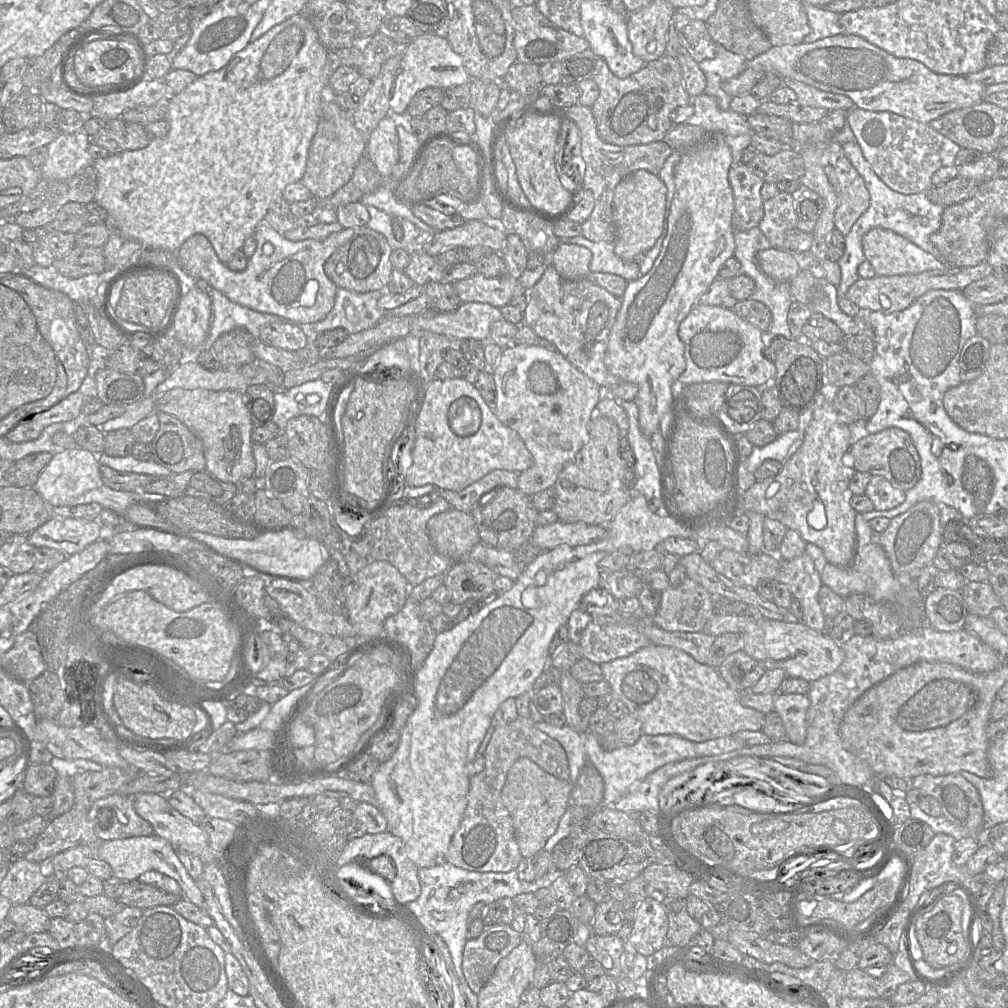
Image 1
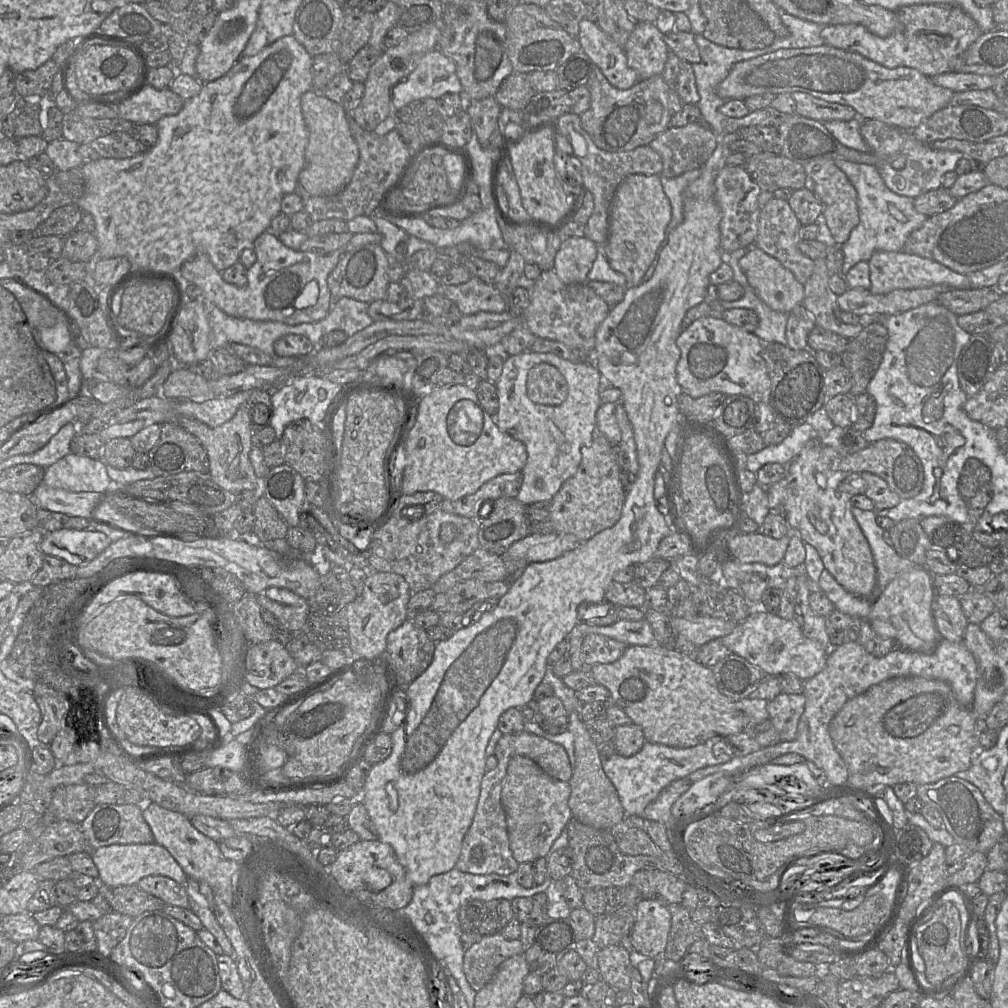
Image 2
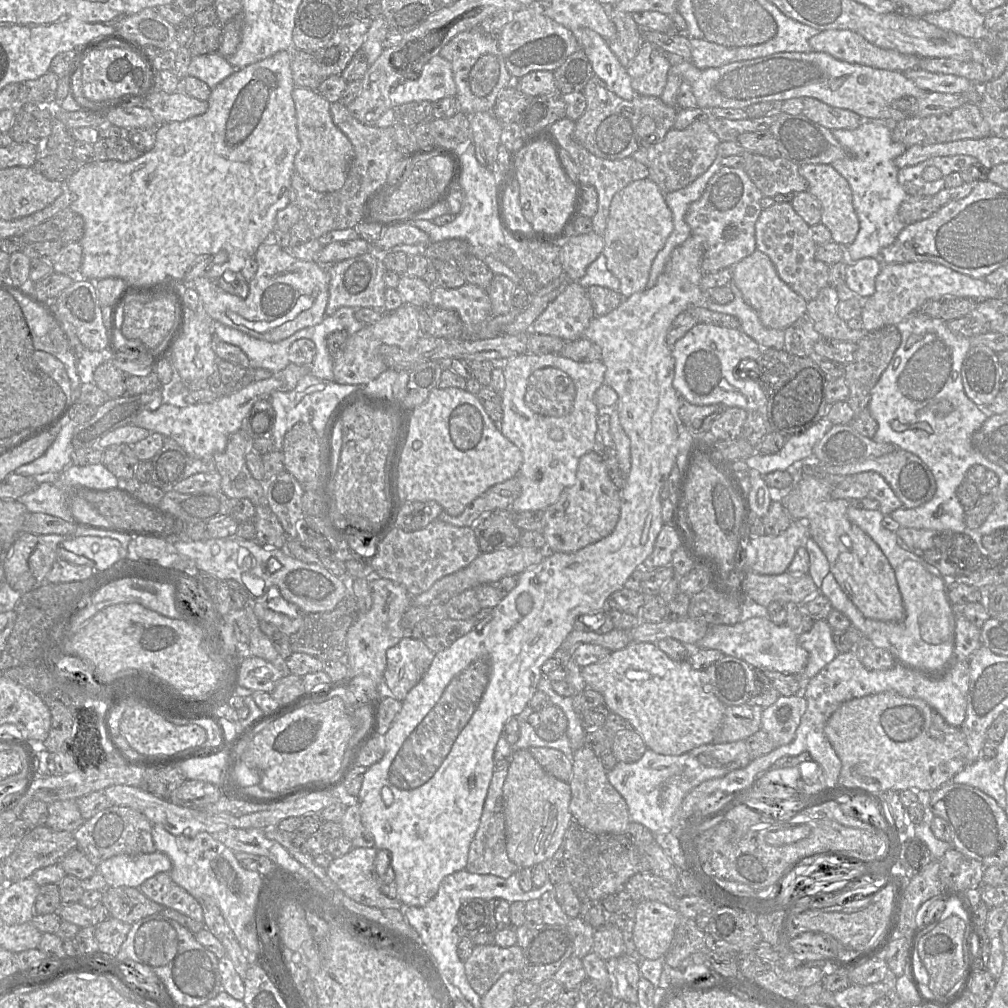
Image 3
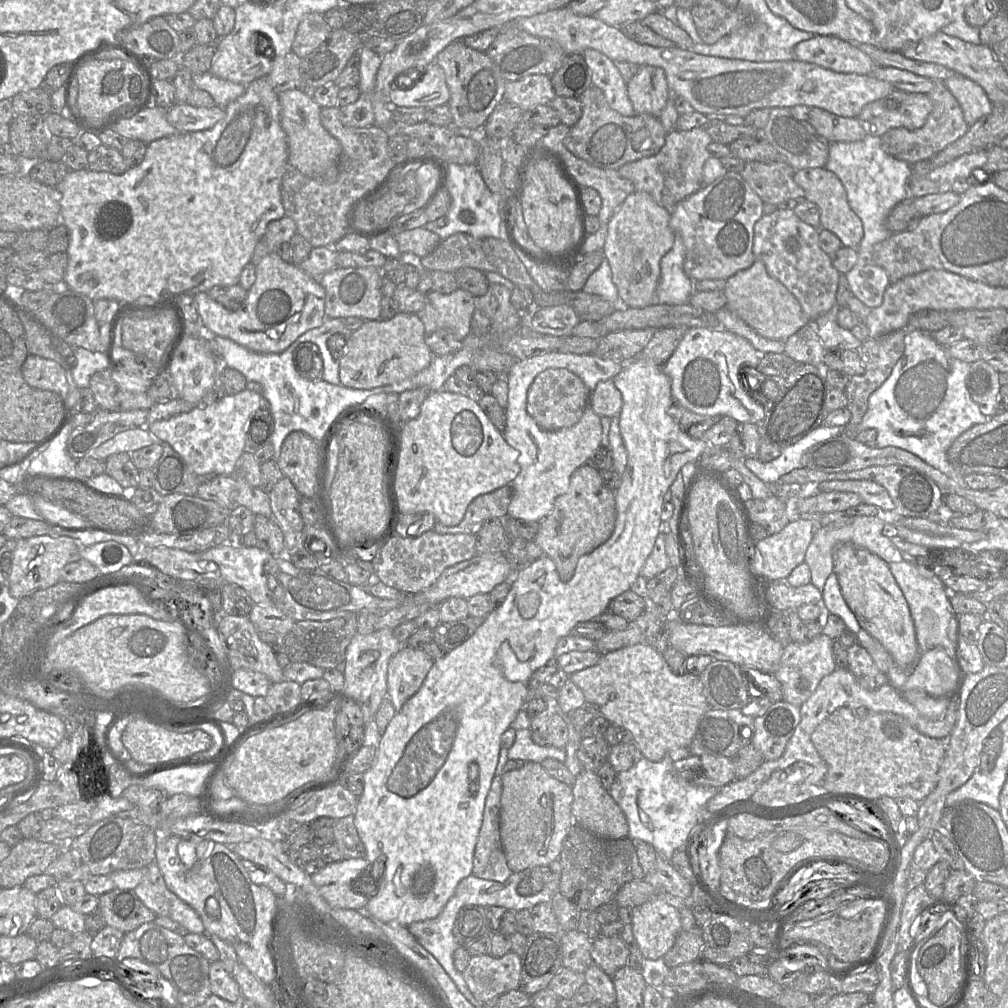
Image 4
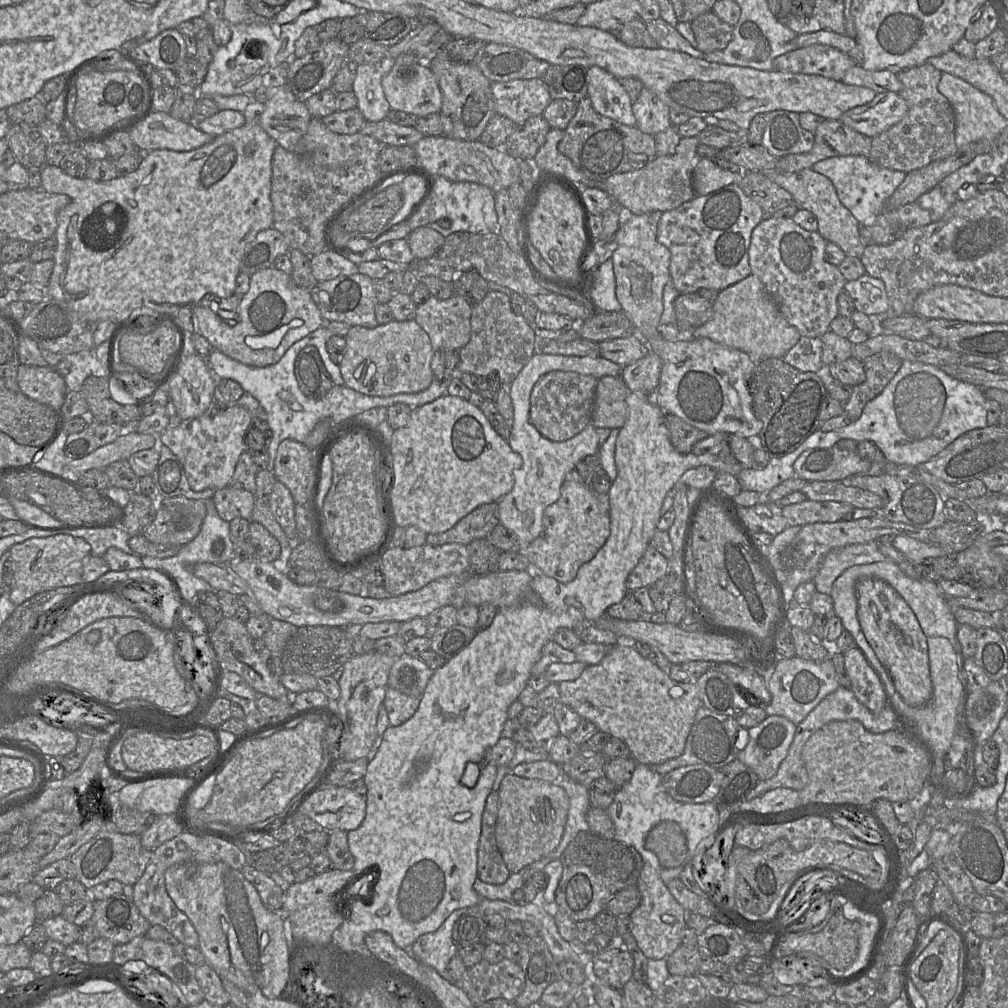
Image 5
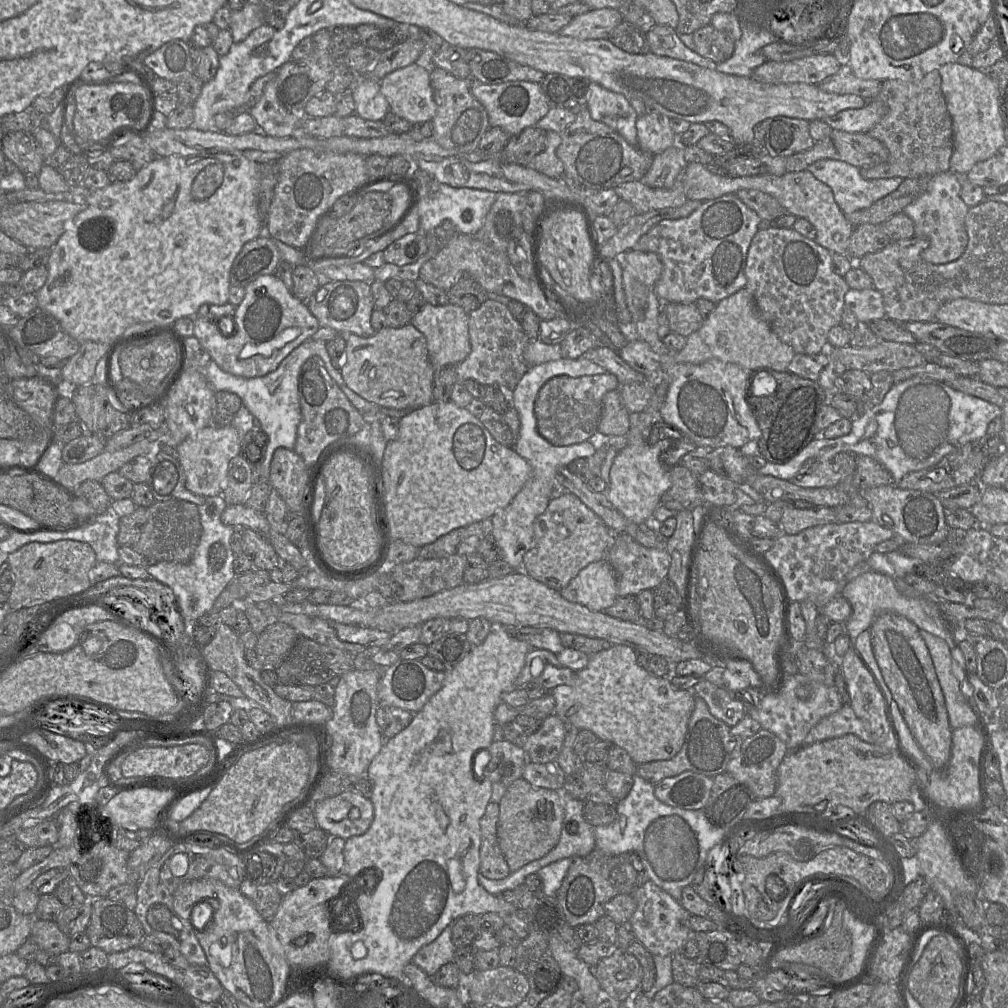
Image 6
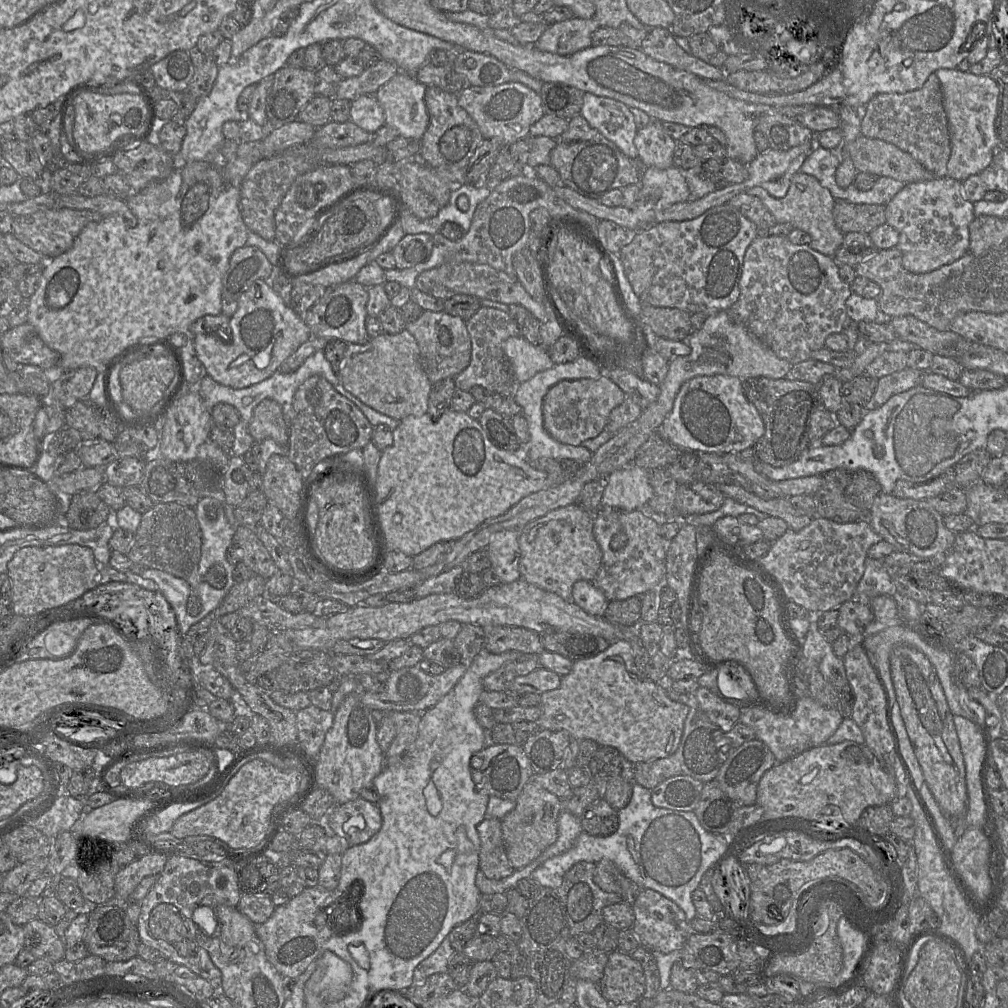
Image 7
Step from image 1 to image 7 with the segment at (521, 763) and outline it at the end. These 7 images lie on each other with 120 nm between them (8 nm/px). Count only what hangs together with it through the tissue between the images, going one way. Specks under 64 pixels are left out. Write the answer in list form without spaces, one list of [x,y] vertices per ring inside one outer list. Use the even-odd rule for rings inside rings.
[[[528,781],[515,807],[501,820],[501,830],[507,858],[514,870],[530,864],[557,839],[558,816],[562,800],[533,781]]]

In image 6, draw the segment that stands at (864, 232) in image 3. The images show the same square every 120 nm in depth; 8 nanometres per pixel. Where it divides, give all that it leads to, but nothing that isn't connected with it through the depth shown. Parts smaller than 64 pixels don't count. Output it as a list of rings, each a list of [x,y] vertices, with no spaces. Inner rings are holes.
[[[821,159],[809,165],[806,169],[816,179],[829,186],[833,192],[834,199],[844,214],[849,214],[861,209],[870,207],[879,199],[887,196],[903,182],[901,177],[864,179],[861,176],[860,168],[847,162],[834,159]]]

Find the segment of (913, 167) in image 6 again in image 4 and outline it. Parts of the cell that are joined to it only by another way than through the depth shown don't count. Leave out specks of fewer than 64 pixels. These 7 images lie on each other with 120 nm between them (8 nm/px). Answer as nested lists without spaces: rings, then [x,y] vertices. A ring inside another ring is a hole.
[[[934,80],[934,88],[927,95],[932,100],[933,109],[922,127],[917,129],[893,128],[880,137],[881,147],[887,154],[910,165],[933,157],[962,137],[969,129],[958,101],[947,89],[943,80]]]

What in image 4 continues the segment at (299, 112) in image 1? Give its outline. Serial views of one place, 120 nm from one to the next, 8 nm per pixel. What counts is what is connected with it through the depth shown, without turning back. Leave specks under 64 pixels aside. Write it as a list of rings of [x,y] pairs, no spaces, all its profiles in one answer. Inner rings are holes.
[[[264,76],[249,83],[246,86],[245,92],[225,107],[224,118],[218,121],[212,128],[207,130],[201,130],[201,131],[190,131],[186,133],[178,133],[176,135],[163,137],[148,143],[146,153],[144,155],[142,162],[137,166],[128,168],[122,174],[112,174],[109,172],[97,172],[97,171],[92,171],[90,169],[69,171],[65,175],[65,177],[55,186],[62,194],[61,205],[60,205],[60,221],[69,229],[70,235],[71,235],[70,242],[66,250],[68,255],[68,265],[64,274],[62,284],[67,286],[71,290],[74,290],[76,292],[79,292],[89,297],[93,301],[98,301],[100,299],[117,300],[119,302],[117,307],[118,309],[132,307],[137,304],[158,304],[158,303],[171,302],[171,301],[175,301],[179,304],[178,296],[180,295],[195,296],[199,292],[208,292],[212,287],[216,285],[233,286],[233,285],[239,284],[241,272],[244,266],[251,262],[254,249],[257,243],[259,242],[259,240],[265,234],[268,224],[272,221],[279,220],[286,216],[285,210],[282,204],[282,200],[281,200],[281,183],[282,183],[282,177],[285,172],[287,163],[288,163],[288,143],[287,143],[287,136],[281,126],[281,106],[278,99],[278,93],[273,89],[268,78]]]

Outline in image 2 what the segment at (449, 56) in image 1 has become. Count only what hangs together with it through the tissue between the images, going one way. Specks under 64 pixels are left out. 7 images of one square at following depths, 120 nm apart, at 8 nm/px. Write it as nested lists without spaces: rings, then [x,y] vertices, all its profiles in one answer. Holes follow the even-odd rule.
[[[438,48],[426,53],[415,70],[392,89],[392,107],[398,110],[421,99],[438,99],[444,94],[462,94],[462,85],[456,75],[455,62]]]

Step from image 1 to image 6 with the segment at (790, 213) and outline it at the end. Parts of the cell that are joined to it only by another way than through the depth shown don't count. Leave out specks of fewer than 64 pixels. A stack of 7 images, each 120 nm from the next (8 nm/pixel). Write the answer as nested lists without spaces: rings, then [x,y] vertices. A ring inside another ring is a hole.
[[[763,224],[751,241],[745,275],[746,288],[754,298],[758,313],[779,339],[793,348],[795,354],[815,355],[827,350],[828,332],[840,324],[844,296],[850,289],[844,278],[833,272],[830,251],[792,227],[778,228]]]

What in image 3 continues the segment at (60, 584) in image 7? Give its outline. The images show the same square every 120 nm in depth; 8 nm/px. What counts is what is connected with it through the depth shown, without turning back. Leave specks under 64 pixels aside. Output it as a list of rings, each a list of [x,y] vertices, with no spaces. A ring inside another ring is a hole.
[[[19,533],[3,568],[5,578],[14,590],[27,593],[46,581],[46,576],[58,558],[63,535]]]

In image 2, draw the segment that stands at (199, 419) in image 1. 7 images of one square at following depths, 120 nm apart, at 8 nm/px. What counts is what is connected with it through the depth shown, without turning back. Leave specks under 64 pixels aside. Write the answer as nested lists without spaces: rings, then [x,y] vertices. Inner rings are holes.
[[[246,402],[238,408],[230,420],[217,427],[209,427],[198,420],[184,416],[178,418],[178,424],[195,436],[204,447],[209,460],[209,475],[215,483],[232,493],[259,489],[261,480],[256,477],[249,458],[253,446]]]

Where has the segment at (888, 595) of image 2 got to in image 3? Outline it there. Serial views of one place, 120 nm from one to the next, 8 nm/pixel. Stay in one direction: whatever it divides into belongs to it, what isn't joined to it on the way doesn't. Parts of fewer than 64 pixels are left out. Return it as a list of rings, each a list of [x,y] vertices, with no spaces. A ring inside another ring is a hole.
[[[849,506],[848,519],[861,528],[879,546],[895,571],[902,596],[905,615],[897,622],[865,618],[830,573],[829,562],[818,544],[809,536],[805,548],[809,555],[809,572],[819,592],[831,603],[834,610],[844,614],[864,636],[878,647],[888,650],[898,663],[942,679],[955,662],[955,608],[950,603],[946,583],[948,579],[929,573],[918,563],[919,556],[909,549],[897,536],[882,526],[884,515],[879,510],[858,509]]]

